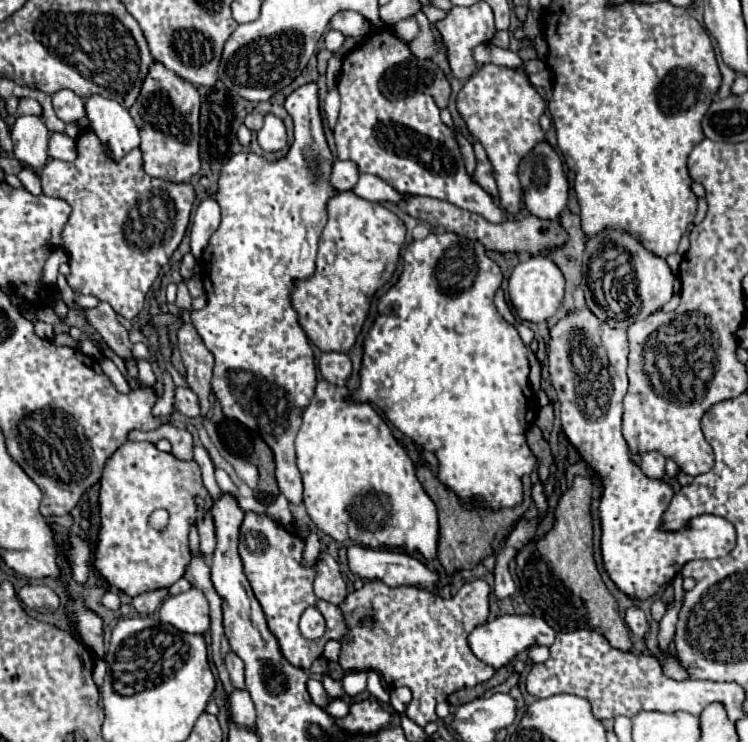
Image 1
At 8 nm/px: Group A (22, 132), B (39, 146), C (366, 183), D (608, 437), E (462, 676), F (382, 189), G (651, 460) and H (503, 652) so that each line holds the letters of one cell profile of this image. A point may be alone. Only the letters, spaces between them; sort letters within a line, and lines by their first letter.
A B
C F
D
E
G
H

